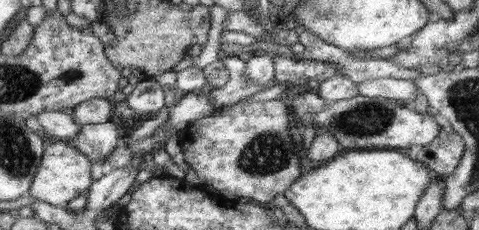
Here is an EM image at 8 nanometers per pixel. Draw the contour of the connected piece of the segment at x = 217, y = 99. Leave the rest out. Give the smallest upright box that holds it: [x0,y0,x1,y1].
[208,55,264,109]

